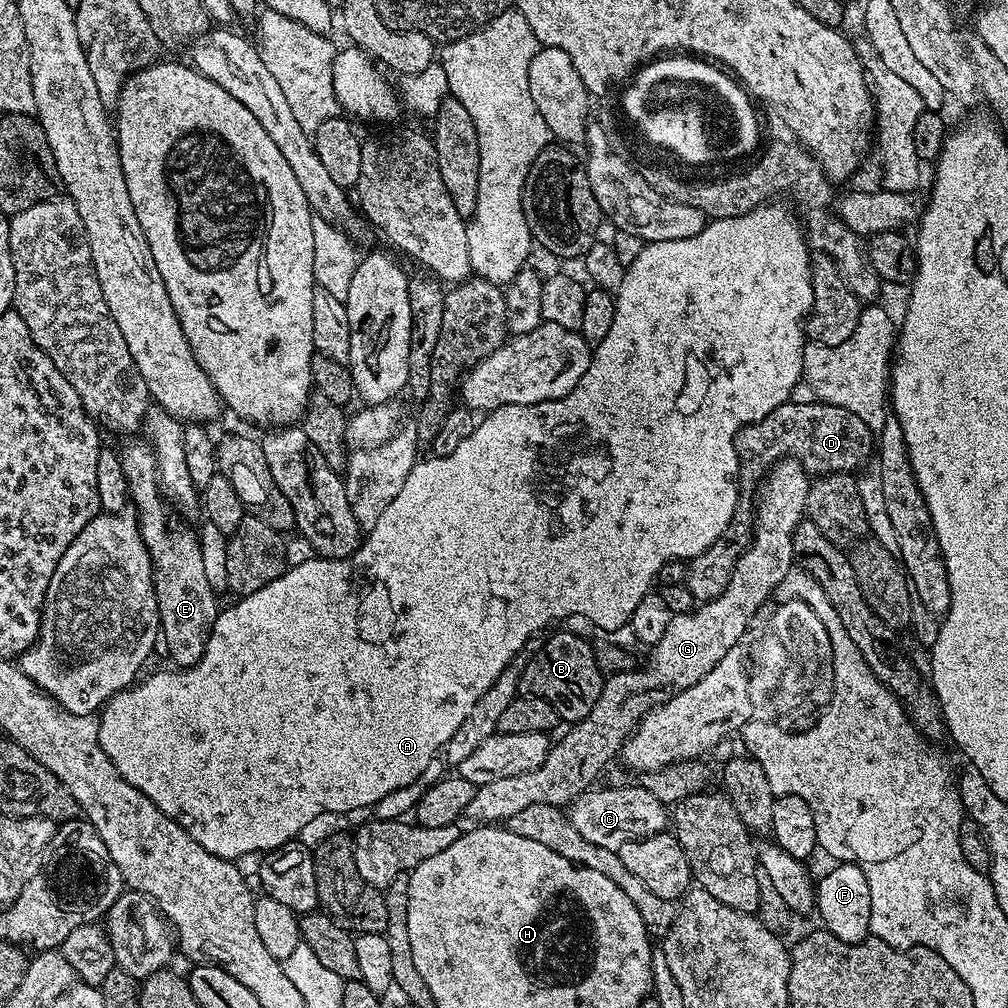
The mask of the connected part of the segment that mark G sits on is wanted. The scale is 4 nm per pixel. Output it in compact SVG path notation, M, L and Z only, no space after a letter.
M789 458L777 459L758 485L760 497L757 498L756 504L754 503L754 531L751 543L738 558L724 593L713 600L703 601L688 613L673 615L670 618L670 626L666 626L666 634L662 634L658 643L651 645L652 657L648 660L648 668L636 666L631 670L611 673L604 681L604 689L598 702L594 702L594 710L590 710L586 719L575 721L569 727L572 729L561 738L560 744L553 743L549 747L548 757L542 767L526 774L514 774L514 778L498 778L495 782L479 785L475 798L471 800L470 806L466 806L464 816L472 819L472 822L490 826L495 822L507 822L514 814L526 810L526 806L549 804L563 809L578 799L583 792L589 791L597 783L595 780L599 778L600 771L612 759L617 759L620 749L624 747L640 719L657 704L664 704L682 690L706 678L706 674L710 674L710 670L714 670L714 666L718 666L718 662L722 662L722 658L726 658L726 654L737 647L736 643L747 634L748 627L753 627L756 613L772 599L772 594L779 588L780 583L788 579L794 568L792 535L796 525L806 516L809 483L810 473L799 461Z

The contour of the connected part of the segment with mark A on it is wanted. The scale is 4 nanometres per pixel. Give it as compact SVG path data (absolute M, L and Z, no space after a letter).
M765 202L760 207L752 208L741 216L721 220L709 219L703 230L694 234L694 238L645 243L644 249L632 261L627 261L621 288L614 292L616 301L614 322L604 341L595 345L592 361L586 374L582 374L578 386L574 386L574 390L570 394L566 394L561 400L543 400L537 404L507 404L501 408L493 408L483 417L484 420L481 419L477 423L474 434L470 434L470 438L466 438L459 444L458 450L454 450L454 454L449 456L429 455L428 460L421 459L412 467L410 478L406 478L406 486L402 486L398 498L394 498L394 502L390 502L390 506L386 506L386 510L382 510L376 525L367 529L360 547L354 554L344 556L340 560L315 558L312 561L303 562L301 565L289 567L278 578L274 578L274 582L270 582L270 586L262 586L262 590L254 590L254 594L239 597L235 601L237 604L230 605L225 612L224 609L217 611L212 633L206 642L206 650L200 661L194 666L176 668L171 670L172 672L156 672L153 676L148 677L145 675L139 682L133 683L132 687L124 689L123 692L112 697L98 716L100 745L102 750L106 750L110 762L114 762L120 776L126 778L126 782L130 782L130 786L134 786L139 792L150 797L154 806L158 806L158 810L162 810L162 814L166 814L171 820L178 822L178 826L182 826L182 830L186 830L186 834L190 834L190 838L194 838L194 842L198 842L202 846L202 850L210 850L210 854L233 862L239 861L239 856L248 856L251 852L267 854L293 843L299 837L296 835L307 824L314 823L319 816L324 816L327 812L356 812L359 808L371 809L380 799L385 798L386 794L393 794L404 786L410 786L426 770L430 758L441 752L450 742L450 738L454 737L458 726L462 725L467 714L474 708L474 704L482 698L482 694L485 694L490 686L494 685L498 676L502 674L502 670L506 670L511 660L523 648L529 647L528 639L538 635L543 628L551 629L553 627L551 624L555 620L564 620L567 616L585 616L586 619L593 620L604 632L616 632L623 624L625 627L631 621L638 602L642 602L646 593L653 591L654 581L659 577L664 564L668 564L672 560L685 562L693 560L732 527L736 507L742 502L740 459L736 453L734 438L744 425L759 424L762 418L766 418L766 414L770 414L770 410L789 403L791 391L802 380L806 317L813 311L812 273L814 263L812 264L811 258L813 259L813 257L810 255L806 233L795 211L787 203L784 204L778 205L777 208L769 208L772 206Z

